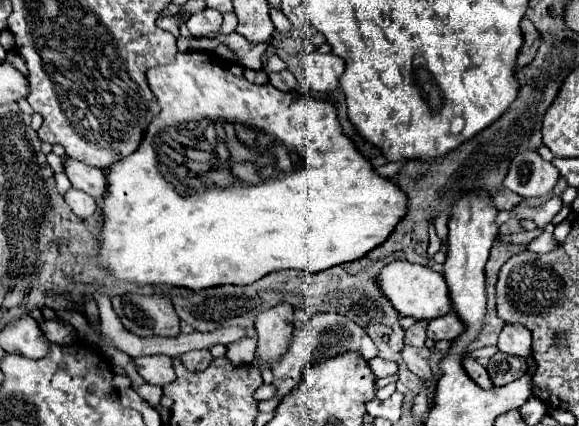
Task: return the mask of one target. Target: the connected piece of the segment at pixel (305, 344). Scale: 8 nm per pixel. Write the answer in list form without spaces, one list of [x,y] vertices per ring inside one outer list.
[[[314,314],[304,330],[294,332],[292,346],[288,348],[284,358],[272,368],[272,374],[274,374],[272,384],[276,386],[276,398],[278,400],[282,400],[290,390],[294,390],[300,384],[304,368],[310,362],[326,360],[326,358],[338,356],[338,354],[348,352],[348,350],[360,352],[364,356],[364,360],[372,360],[378,356],[376,344],[364,334],[364,330],[360,330],[360,326],[356,326],[354,322],[340,322],[340,320],[342,320],[342,316],[338,316],[338,314]]]

